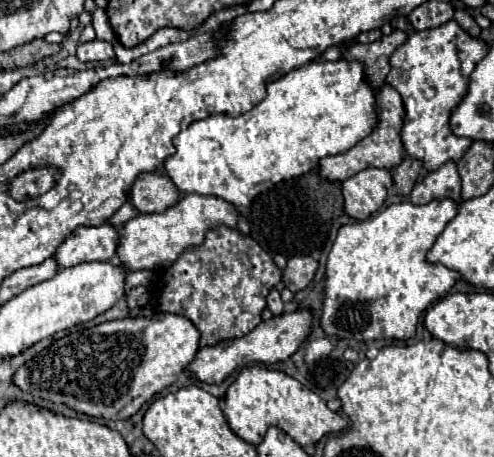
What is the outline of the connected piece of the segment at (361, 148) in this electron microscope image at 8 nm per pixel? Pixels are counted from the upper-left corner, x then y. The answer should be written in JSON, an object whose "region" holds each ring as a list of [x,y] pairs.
{"region":[[[388,83],[378,89],[374,111],[378,115],[378,121],[376,121],[376,129],[368,137],[358,141],[348,151],[344,151],[344,153],[340,153],[336,157],[326,157],[326,159],[320,161],[320,175],[324,179],[328,179],[328,181],[344,181],[344,179],[360,173],[362,169],[368,169],[368,167],[390,169],[390,167],[398,165],[404,159],[404,147],[402,147],[402,141],[400,141],[400,127],[402,127],[404,107],[402,107],[400,95]]]}

